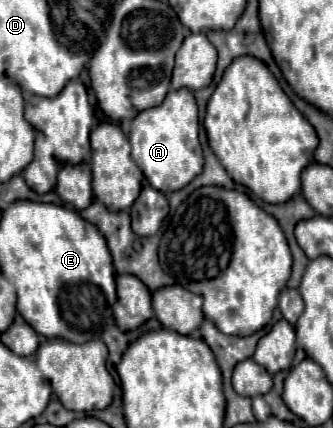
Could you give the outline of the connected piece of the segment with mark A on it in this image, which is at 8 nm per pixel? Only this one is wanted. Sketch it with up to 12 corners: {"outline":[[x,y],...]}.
{"outline":[[192,91],[130,125],[132,159],[164,195],[202,173]]}

